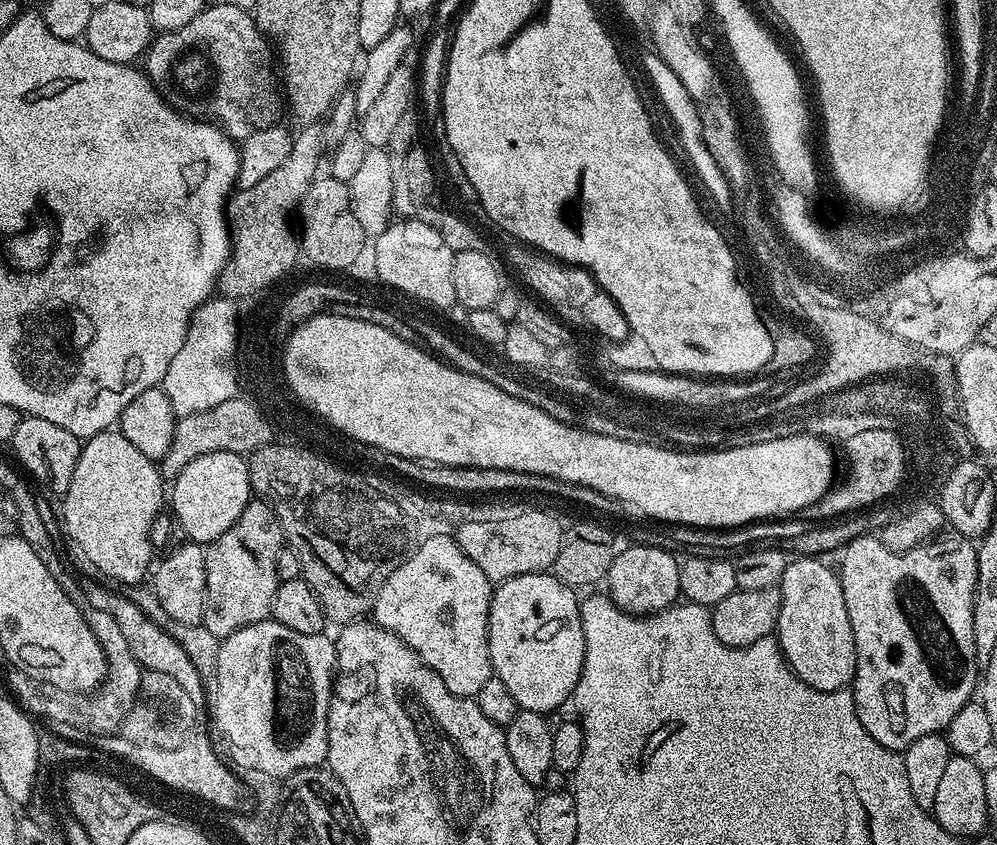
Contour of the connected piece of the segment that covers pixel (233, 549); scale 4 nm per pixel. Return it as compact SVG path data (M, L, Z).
M259 498L249 499L246 510L238 514L238 522L217 540L207 545L206 606L203 626L211 634L223 638L239 628L257 624L272 615L276 593L276 559L285 547L284 532L274 522L271 508Z

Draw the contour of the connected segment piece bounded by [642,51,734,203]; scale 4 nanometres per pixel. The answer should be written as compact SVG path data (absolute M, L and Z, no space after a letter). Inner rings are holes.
M645 51L643 53L642 66L645 74L648 76L647 81L653 89L653 95L657 103L662 104L669 118L674 122L674 126L680 136L680 142L686 152L687 158L690 160L699 180L702 182L705 190L710 194L711 198L716 202L733 201L733 191L725 175L720 171L714 157L711 155L704 142L702 132L702 112L699 111L699 105L696 100L690 97L679 81L674 70L667 66L666 62L656 52Z

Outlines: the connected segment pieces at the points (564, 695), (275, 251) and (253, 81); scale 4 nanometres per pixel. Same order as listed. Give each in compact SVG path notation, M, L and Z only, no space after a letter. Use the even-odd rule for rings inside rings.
M548 572L522 574L503 581L492 593L492 605L488 611L488 645L493 673L509 688L510 694L514 694L517 709L549 714L555 708L567 705L578 686L584 665L584 635L577 593Z
M304 126L299 130L301 132L295 133L290 146L290 155L267 178L262 178L262 182L239 189L226 205L230 251L228 263L224 265L218 281L221 297L255 297L254 289L260 288L260 285L271 289L273 284L293 271L288 267L288 256L297 261L301 259L302 249L294 227L294 213L321 171L322 132L316 126Z
M223 2L209 3L186 26L173 32L161 32L151 41L146 52L148 68L146 75L169 104L185 116L211 122L221 128L227 136L239 142L250 138L258 130L266 130L281 118L282 96L278 91L278 76L272 73L274 52L269 41L256 27L253 13L247 8L226 6Z

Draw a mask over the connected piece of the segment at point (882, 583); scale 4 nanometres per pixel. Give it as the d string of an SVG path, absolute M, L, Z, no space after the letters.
M941 534L909 552L891 552L875 535L870 535L851 540L839 557L838 575L856 647L856 674L850 691L858 718L862 726L866 726L870 738L892 752L903 753L905 748L918 742L918 738L943 733L954 714L970 703L977 691L978 665L974 646L976 550L977 545L969 537Z

